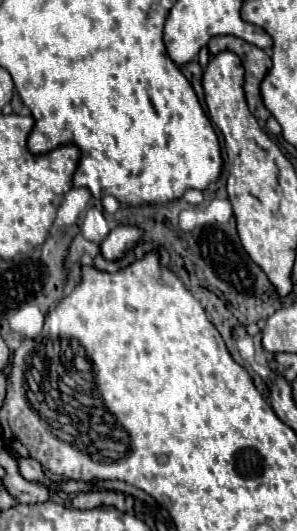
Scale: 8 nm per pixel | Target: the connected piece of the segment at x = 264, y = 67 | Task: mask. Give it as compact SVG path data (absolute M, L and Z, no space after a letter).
M215 36L209 40L209 54L217 54L223 50L231 50L241 58L243 68L245 68L243 90L245 90L249 110L263 124L271 114L263 106L259 84L261 84L263 76L267 74L267 70L270 70L272 66L271 58L261 48L247 44L245 40L239 40L235 36Z

